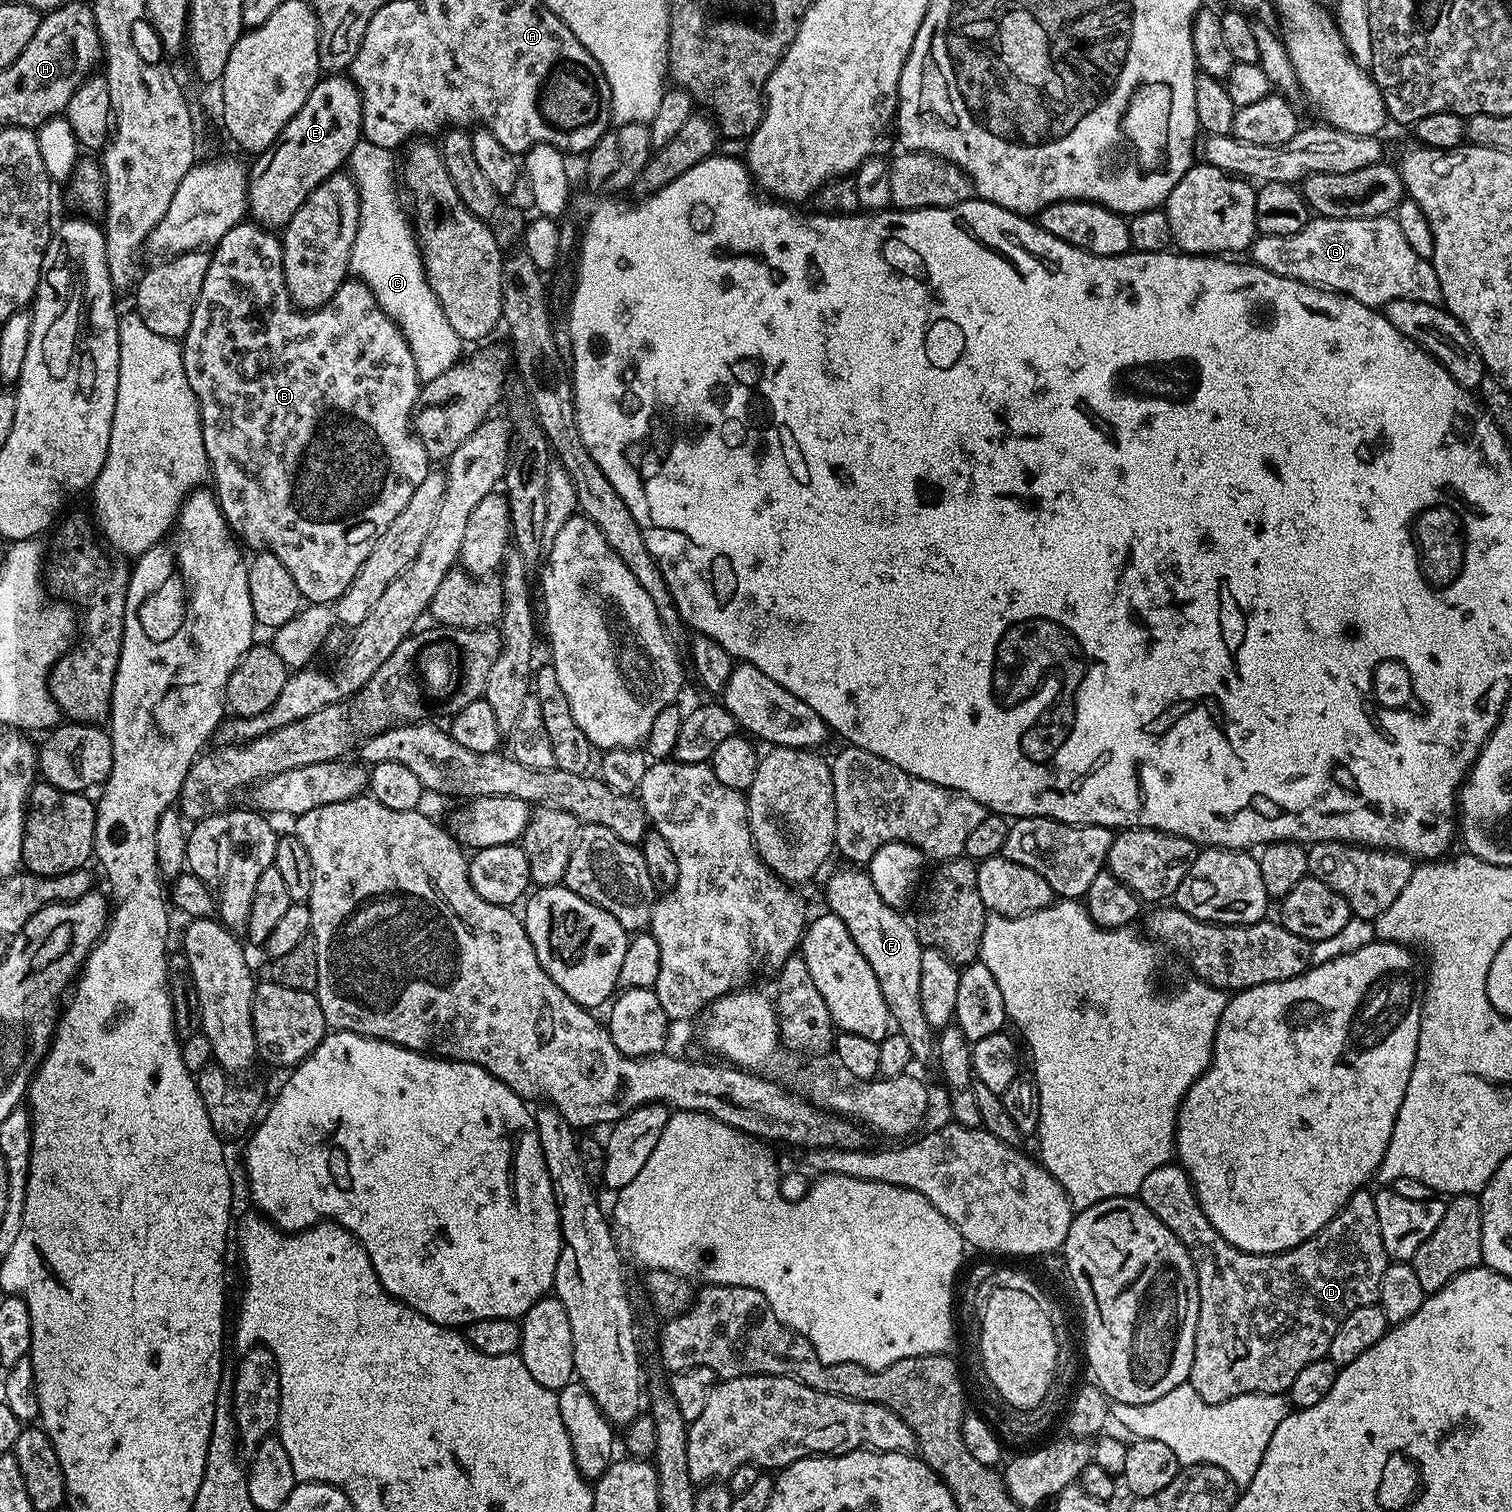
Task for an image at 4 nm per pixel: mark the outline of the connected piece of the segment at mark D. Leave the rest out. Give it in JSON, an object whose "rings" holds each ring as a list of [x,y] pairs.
{"rings":[[[1169,1162],[1158,1166],[1158,1170],[1150,1170],[1150,1174],[1146,1174],[1146,1178],[1142,1178],[1138,1199],[1167,1226],[1174,1234],[1174,1238],[1178,1238],[1178,1242],[1182,1242],[1182,1246],[1186,1246],[1186,1250],[1194,1262],[1198,1294],[1200,1295],[1200,1313],[1198,1314],[1196,1341],[1194,1342],[1194,1362],[1188,1375],[1188,1383],[1194,1386],[1194,1390],[1208,1404],[1226,1402],[1230,1398],[1238,1398],[1242,1394],[1250,1394],[1251,1392],[1287,1393],[1294,1378],[1298,1378],[1298,1373],[1304,1367],[1310,1366],[1310,1362],[1318,1362],[1327,1357],[1330,1342],[1334,1338],[1334,1334],[1338,1334],[1338,1326],[1342,1326],[1342,1322],[1346,1322],[1346,1314],[1358,1310],[1358,1306],[1370,1306],[1379,1301],[1382,1274],[1388,1269],[1390,1261],[1382,1246],[1382,1230],[1378,1226],[1378,1206],[1376,1205],[1376,1197],[1371,1191],[1369,1193],[1368,1190],[1355,1192],[1342,1206],[1342,1210],[1338,1210],[1338,1214],[1334,1218],[1330,1218],[1330,1222],[1326,1222],[1326,1226],[1322,1226],[1322,1230],[1318,1230],[1318,1234],[1314,1234],[1306,1242],[1302,1242],[1285,1252],[1262,1254],[1261,1256],[1253,1252],[1238,1250],[1230,1242],[1226,1242],[1226,1238],[1222,1238],[1222,1234],[1218,1234],[1218,1230],[1214,1230],[1214,1226],[1210,1226],[1210,1218],[1206,1218],[1206,1214],[1198,1202],[1192,1180],[1188,1177],[1188,1171],[1181,1168],[1179,1163]]]}

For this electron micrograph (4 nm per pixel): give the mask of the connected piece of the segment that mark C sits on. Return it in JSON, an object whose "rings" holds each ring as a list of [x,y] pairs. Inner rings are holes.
{"rings":[[[363,138],[360,141],[358,141],[358,143],[356,143],[356,145],[354,146],[354,150],[348,156],[347,167],[350,169],[350,175],[352,177],[352,179],[356,181],[356,189],[358,190],[358,194],[360,195],[360,225],[358,226],[358,234],[354,238],[354,246],[352,247],[352,263],[350,265],[350,268],[351,268],[351,271],[354,273],[355,279],[364,283],[364,285],[366,287],[368,287],[369,290],[371,290],[371,292],[374,294],[374,298],[378,302],[380,308],[383,309],[383,311],[386,313],[386,315],[388,315],[390,317],[390,319],[392,319],[392,321],[394,321],[395,324],[400,325],[400,329],[402,330],[402,334],[404,335],[404,337],[406,338],[406,342],[410,346],[410,352],[412,354],[414,354],[414,366],[418,370],[418,374],[420,375],[420,379],[421,379],[421,381],[427,382],[427,381],[433,380],[434,378],[438,378],[438,374],[442,374],[446,370],[450,370],[451,368],[454,367],[454,365],[456,365],[456,363],[461,359],[460,347],[462,347],[462,341],[461,341],[460,336],[458,334],[454,334],[454,326],[450,326],[450,321],[448,321],[446,319],[446,314],[442,310],[442,306],[438,302],[438,298],[434,294],[434,290],[428,284],[428,275],[426,275],[426,273],[424,272],[424,258],[423,258],[423,256],[420,255],[420,245],[416,239],[416,234],[415,234],[413,225],[410,223],[409,213],[406,211],[406,208],[405,208],[406,213],[404,213],[404,208],[402,205],[400,205],[400,196],[398,193],[396,193],[396,184],[397,184],[397,188],[398,188],[398,164],[397,164],[397,161],[396,161],[396,164],[394,161],[392,161],[392,156],[394,156],[393,149],[383,148],[382,146],[374,146],[369,140],[365,140]]]}

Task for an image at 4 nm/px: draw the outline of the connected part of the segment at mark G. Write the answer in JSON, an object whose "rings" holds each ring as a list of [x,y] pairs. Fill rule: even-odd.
{"rings":[[[1391,215],[1361,220],[1339,220],[1329,216],[1312,218],[1298,234],[1257,235],[1250,255],[1251,263],[1260,268],[1349,296],[1374,309],[1395,300],[1441,303],[1438,274],[1431,260],[1422,258],[1410,247],[1402,234],[1402,226],[1398,226]]]}

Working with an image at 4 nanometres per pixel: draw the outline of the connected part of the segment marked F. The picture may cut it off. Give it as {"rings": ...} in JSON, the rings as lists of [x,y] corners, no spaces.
{"rings":[[[844,866],[828,880],[828,908],[831,915],[842,918],[846,922],[846,930],[850,930],[850,938],[862,950],[862,958],[870,962],[870,970],[874,970],[874,978],[878,978],[878,986],[882,990],[882,998],[888,1007],[888,1015],[895,1031],[906,1038],[910,1045],[913,1061],[931,1061],[936,1055],[936,1036],[922,1015],[922,998],[920,996],[920,975],[922,962],[920,954],[922,945],[916,936],[916,929],[911,923],[903,920],[901,913],[882,902],[882,894],[874,890],[874,882],[867,871],[860,866]]]}

